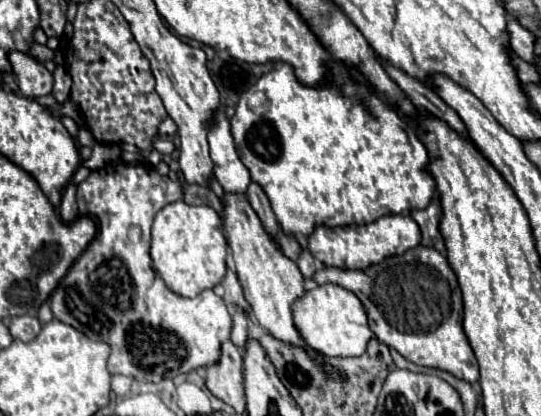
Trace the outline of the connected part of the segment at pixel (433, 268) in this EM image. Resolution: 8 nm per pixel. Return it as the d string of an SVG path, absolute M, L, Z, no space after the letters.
M429 248L429 262L423 262L415 252L405 252L401 256L387 258L385 262L371 266L369 272L365 270L341 270L341 268L325 268L321 272L315 272L317 284L337 284L347 290L351 290L365 306L369 316L369 326L375 332L375 336L387 344L389 348L395 348L403 358L419 364L419 366L431 366L441 368L453 374L459 380L465 380L469 384L475 384L479 380L479 368L477 360L473 356L473 350L467 342L467 336L463 332L463 300L461 290L457 284L457 278L447 264L447 258L441 256L435 248Z

